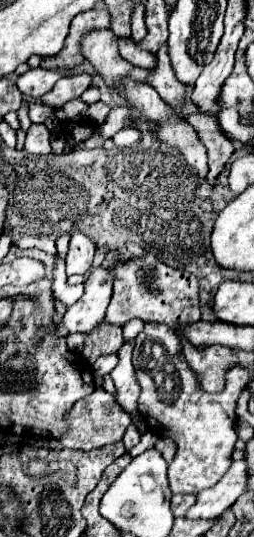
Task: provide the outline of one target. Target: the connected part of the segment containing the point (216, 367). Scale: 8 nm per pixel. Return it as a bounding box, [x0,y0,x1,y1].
[180,336,238,393]

